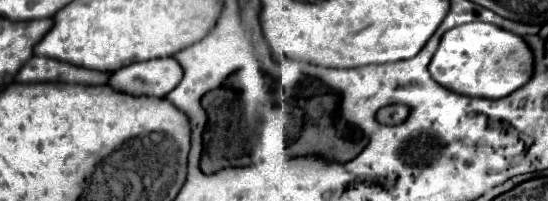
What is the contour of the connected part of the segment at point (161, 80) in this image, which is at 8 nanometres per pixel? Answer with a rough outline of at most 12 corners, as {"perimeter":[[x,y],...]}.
{"perimeter":[[174,58],[134,62],[110,76],[132,96],[164,98],[184,72]]}

